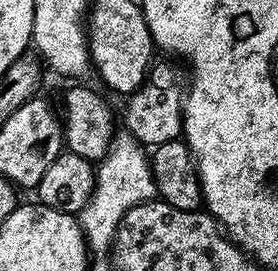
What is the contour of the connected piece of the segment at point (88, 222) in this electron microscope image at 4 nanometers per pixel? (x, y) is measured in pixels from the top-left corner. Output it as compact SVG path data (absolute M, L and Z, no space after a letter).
M122 132L110 145L106 159L96 166L96 185L94 196L81 212L82 232L86 236L91 255L111 253L118 225L128 209L129 200L150 200L157 195L158 188L154 183L152 168L147 151L133 135Z

